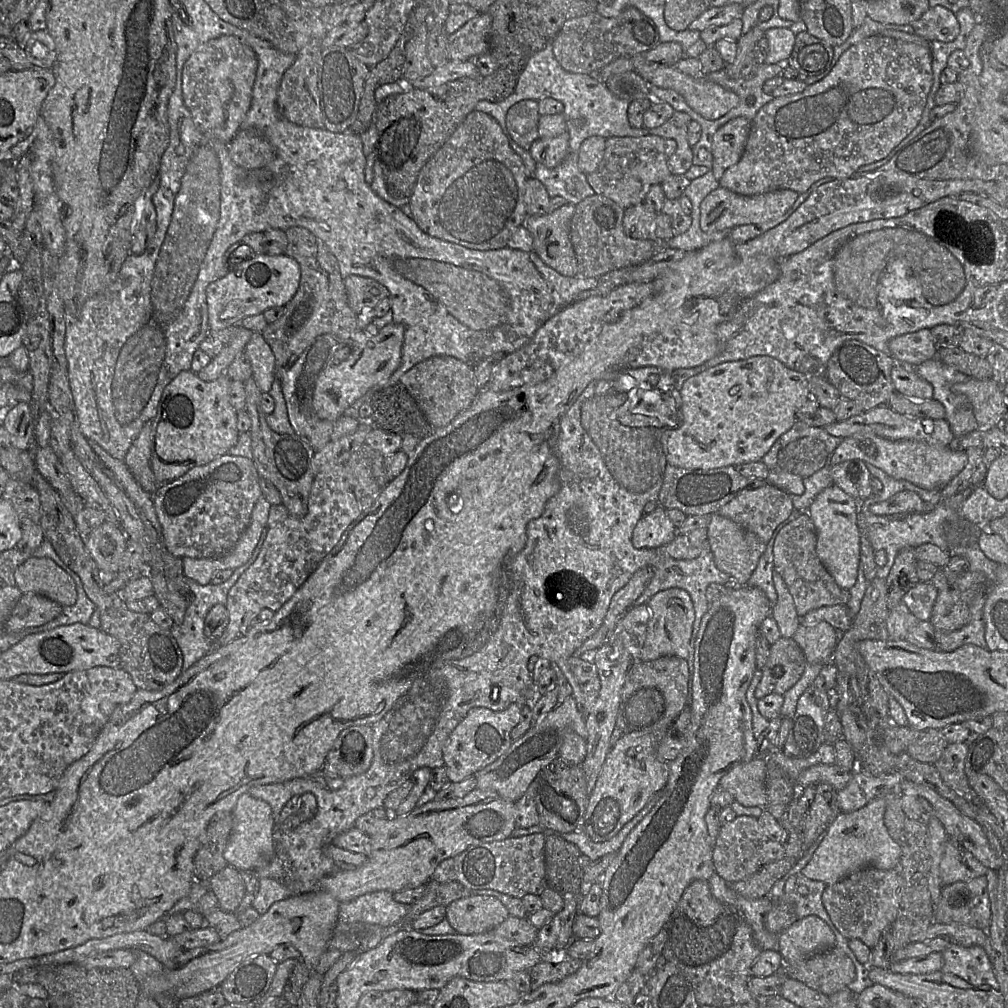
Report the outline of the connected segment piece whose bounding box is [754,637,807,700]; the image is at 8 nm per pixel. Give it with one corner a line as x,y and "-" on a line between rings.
780,637
770,645
761,680
754,692
757,700
772,693
784,695
800,679
806,664
804,653
796,641

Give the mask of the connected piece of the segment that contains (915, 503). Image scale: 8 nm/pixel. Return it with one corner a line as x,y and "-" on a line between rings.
904,490
885,501
872,504
869,510
875,515
908,515
927,512
936,506
922,500
915,492

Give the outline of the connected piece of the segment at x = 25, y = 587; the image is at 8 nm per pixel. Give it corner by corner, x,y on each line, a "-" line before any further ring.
31,557
18,566
14,576
22,594
40,594
62,607
77,601
75,581
50,558

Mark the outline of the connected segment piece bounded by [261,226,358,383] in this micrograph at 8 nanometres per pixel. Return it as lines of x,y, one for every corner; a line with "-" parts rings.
291,227
285,233
288,242
284,254
297,263
300,272
299,284
295,294
285,305
282,316
277,321
267,324
261,332
264,340
273,352
275,358
275,378
280,383
289,368
314,338
321,334
332,334
338,339
345,339
348,342
351,335
358,329
357,315
348,305
339,265
329,248
306,228

